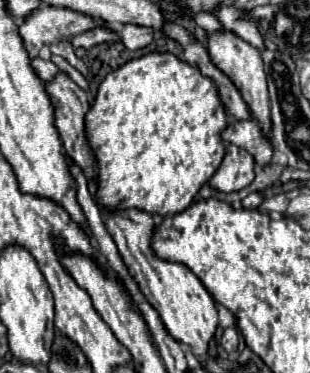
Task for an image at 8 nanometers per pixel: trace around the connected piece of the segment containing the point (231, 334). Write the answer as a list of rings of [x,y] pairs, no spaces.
[[[225,328],[223,336],[221,336],[221,346],[223,350],[229,354],[229,352],[235,352],[237,350],[237,344],[239,344],[239,334],[235,328]]]

